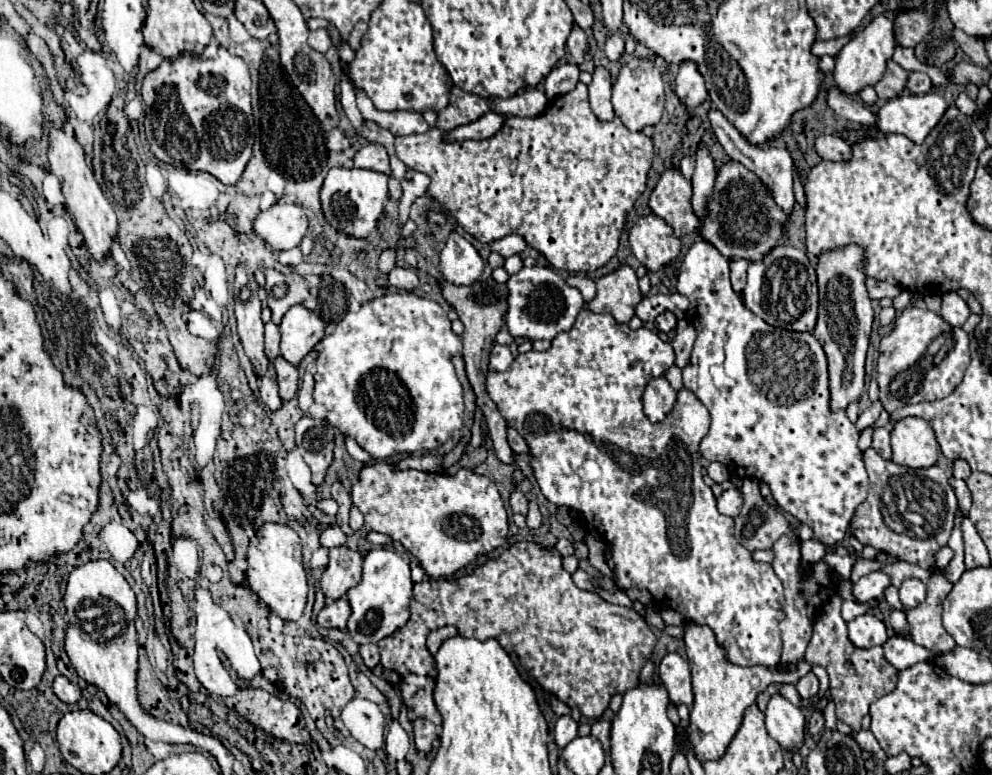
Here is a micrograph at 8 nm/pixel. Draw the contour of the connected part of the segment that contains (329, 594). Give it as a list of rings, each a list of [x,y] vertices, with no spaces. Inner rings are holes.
[[[348,546],[330,548],[330,564],[326,566],[320,584],[326,598],[338,600],[346,596],[362,580],[362,556]]]

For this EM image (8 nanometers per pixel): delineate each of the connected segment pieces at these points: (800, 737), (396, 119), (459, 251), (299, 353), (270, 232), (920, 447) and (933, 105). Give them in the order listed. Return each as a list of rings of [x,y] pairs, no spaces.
[[[774,694],[766,708],[766,730],[786,750],[800,748],[804,742],[806,718],[798,706],[784,696]]]
[[[356,90],[356,100],[358,108],[364,116],[364,120],[372,120],[380,124],[382,128],[390,130],[394,136],[408,136],[408,134],[424,134],[430,126],[422,118],[422,114],[412,112],[412,110],[402,110],[402,112],[380,112],[372,106],[370,98],[366,98],[364,92]]]
[[[450,234],[440,256],[440,270],[444,280],[456,286],[468,286],[482,276],[484,262],[478,250],[464,236]]]
[[[302,304],[292,306],[280,322],[282,356],[298,366],[302,358],[312,352],[314,346],[326,336],[326,328],[328,322],[318,310],[308,310]]]
[[[274,204],[270,210],[260,212],[254,230],[274,250],[290,250],[300,244],[308,230],[306,210],[298,204]]]
[[[922,418],[898,420],[892,428],[892,460],[908,468],[928,468],[938,460],[932,426]]]
[[[906,94],[898,96],[890,102],[886,102],[878,110],[878,128],[882,132],[894,132],[894,134],[904,134],[916,144],[922,144],[924,138],[930,134],[930,130],[940,122],[942,114],[950,102],[936,94]]]

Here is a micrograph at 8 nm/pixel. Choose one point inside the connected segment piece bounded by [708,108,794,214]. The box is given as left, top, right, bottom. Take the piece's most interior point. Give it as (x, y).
(774, 165)

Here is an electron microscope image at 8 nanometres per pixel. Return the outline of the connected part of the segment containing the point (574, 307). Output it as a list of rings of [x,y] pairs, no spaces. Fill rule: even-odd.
[[[544,266],[522,268],[518,274],[510,276],[506,286],[510,298],[504,314],[504,324],[514,338],[522,336],[528,340],[554,340],[556,334],[572,328],[578,312],[584,306],[580,292],[568,286],[566,280],[552,268],[544,268]]]

